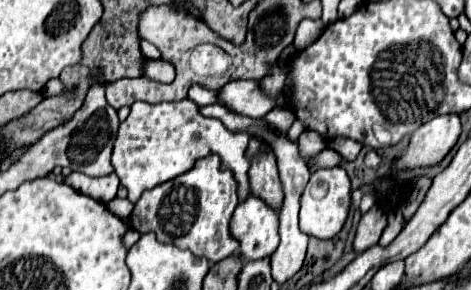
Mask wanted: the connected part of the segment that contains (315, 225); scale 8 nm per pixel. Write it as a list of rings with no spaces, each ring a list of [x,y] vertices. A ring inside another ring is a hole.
[[[342,166],[320,168],[320,170],[312,172],[310,182],[302,194],[300,228],[310,236],[328,240],[342,230],[346,216],[348,216],[348,208],[350,208],[350,178],[348,178],[346,170]]]

